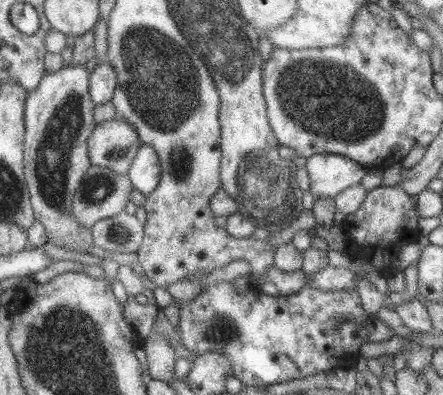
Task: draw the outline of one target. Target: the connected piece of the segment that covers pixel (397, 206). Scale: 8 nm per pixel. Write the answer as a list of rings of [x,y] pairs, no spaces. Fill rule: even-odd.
[[[381,184],[367,191],[363,204],[353,214],[347,215],[342,224],[343,232],[349,240],[347,253],[356,259],[365,260],[384,278],[397,270],[393,262],[400,255],[403,246],[416,242],[422,233],[421,216],[416,204],[403,189],[395,186],[390,188]]]

